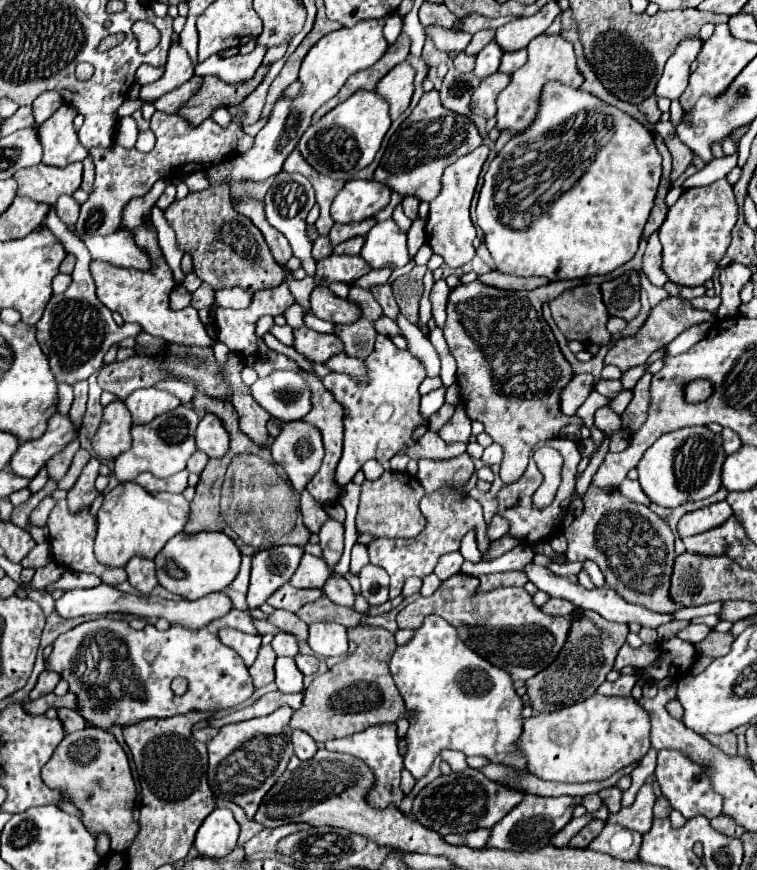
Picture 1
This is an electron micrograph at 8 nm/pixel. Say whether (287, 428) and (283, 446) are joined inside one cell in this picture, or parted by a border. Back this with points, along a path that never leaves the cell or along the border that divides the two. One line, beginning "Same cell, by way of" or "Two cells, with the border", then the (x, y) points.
Same cell, by way of (286, 437)

